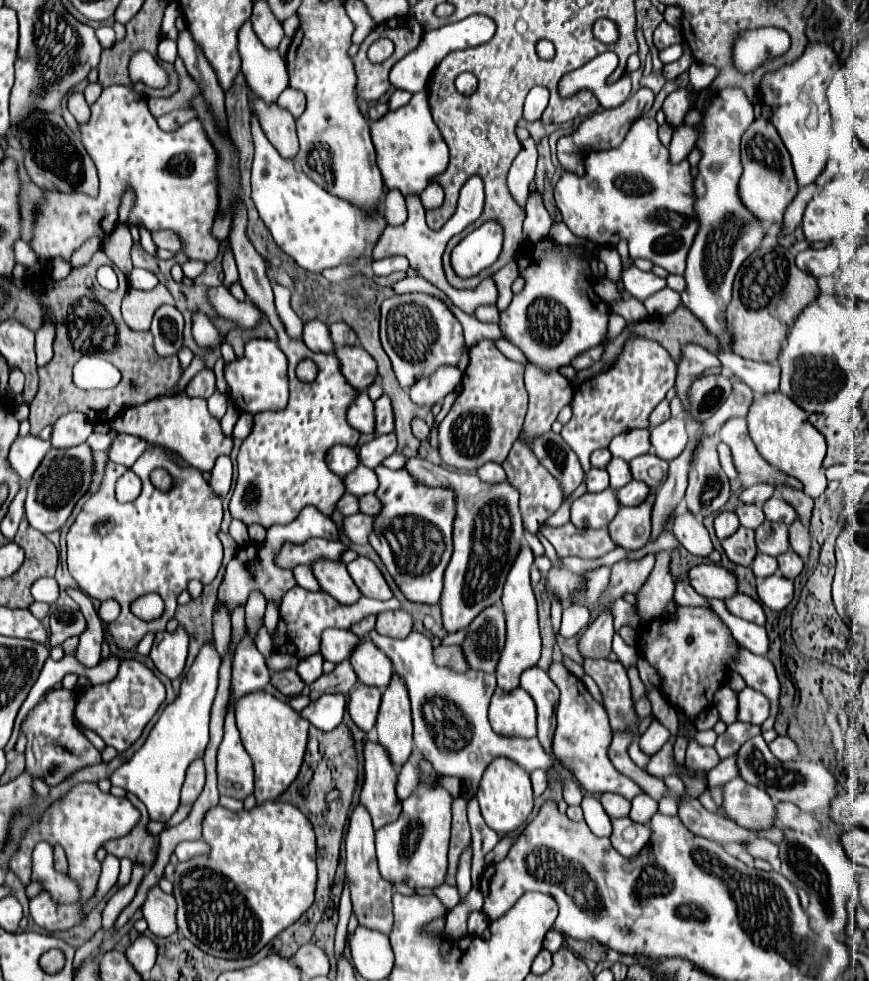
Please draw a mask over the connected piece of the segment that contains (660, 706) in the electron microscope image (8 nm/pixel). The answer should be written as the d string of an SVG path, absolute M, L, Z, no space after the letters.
M651 690L648 698L651 702L652 714L669 729L671 737L676 739L679 725L676 710L662 698L660 690Z

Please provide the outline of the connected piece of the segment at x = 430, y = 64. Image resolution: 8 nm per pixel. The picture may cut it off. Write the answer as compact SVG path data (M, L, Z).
M468 16L460 22L454 22L454 24L446 24L442 28L436 28L436 30L430 30L430 32L424 32L418 48L414 48L410 54L406 54L392 70L390 70L390 82L394 88L398 90L406 90L406 92L422 92L426 90L428 82L430 82L430 76L432 72L436 70L436 66L444 60L444 56L448 56L450 52L456 52L456 50L464 50L464 48L472 48L472 46L478 46L482 42L488 42L492 36L494 36L494 22L486 16Z

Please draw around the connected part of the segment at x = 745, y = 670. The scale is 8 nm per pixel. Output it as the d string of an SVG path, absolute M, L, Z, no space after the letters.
M740 648L740 658L732 670L738 672L750 688L754 688L754 690L758 690L770 698L772 716L770 716L770 720L766 720L762 724L762 732L770 730L774 726L774 716L778 712L778 694L780 694L780 684L778 684L772 662L764 656L754 656L752 652L746 652L744 648Z

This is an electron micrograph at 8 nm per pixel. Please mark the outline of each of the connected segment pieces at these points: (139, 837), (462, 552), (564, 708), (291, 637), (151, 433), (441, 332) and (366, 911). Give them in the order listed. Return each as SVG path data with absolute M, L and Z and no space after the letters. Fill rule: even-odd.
M126 794L126 798L134 804L134 808L140 810L142 818L140 818L140 822L134 826L134 830L132 830L128 836L118 838L118 840L110 840L110 842L106 842L104 846L106 846L106 850L108 850L110 854L114 854L116 858L128 856L134 864L142 864L142 866L146 866L146 868L152 868L152 864L154 864L154 860L156 860L156 856L158 856L158 854L156 854L156 852L158 852L158 842L156 842L156 838L154 838L154 836L148 832L148 828L146 828L146 824L150 822L148 810L146 810L146 806L138 800L138 796Z
M408 458L404 468L418 484L424 484L428 488L450 488L456 494L454 554L444 574L444 592L440 598L440 606L444 628L448 632L468 628L468 624L482 610L500 602L506 576L522 548L524 530L518 508L520 492L508 480L488 484L474 474L450 472L422 458Z
M552 662L548 674L560 690L558 728L554 734L554 754L558 756L558 760L578 780L578 784L586 792L590 792L590 794L614 792L614 794L626 796L626 800L632 800L636 794L642 792L642 788L634 780L620 774L614 768L614 764L608 760L608 748L612 742L612 728L608 724L608 714L606 714L604 706L600 706L590 696L584 682L580 678L576 678L572 672L568 672L562 662Z
M296 586L290 592L286 592L284 602L280 604L280 622L278 622L278 632L274 636L274 650L306 658L306 656L320 652L322 632L326 628L346 628L348 630L350 626L358 624L368 614L378 614L378 612L386 612L386 610L400 610L400 608L402 608L400 600L396 600L396 598L392 598L390 602L362 598L358 604L344 606L338 600L330 598L326 592L306 592L304 588Z
M184 392L178 396L156 396L140 406L128 408L120 416L116 416L116 432L134 434L150 444L172 450L190 466L202 472L210 472L214 468L216 458L222 454L230 454L234 448L234 438L224 436L220 428L220 420L216 420L210 414L206 400L188 398Z
M418 292L392 296L382 302L380 340L404 390L408 390L420 378L430 376L442 364L456 366L464 350L462 326L450 308L440 298Z
M360 804L352 812L348 834L346 834L346 880L350 888L352 912L358 918L358 924L370 930L378 930L382 934L392 932L394 916L392 916L392 884L382 880L378 866L376 866L376 852L374 852L374 828L370 814Z

